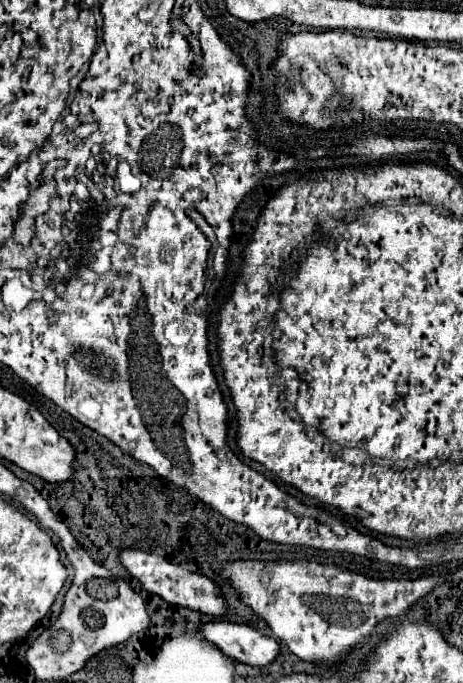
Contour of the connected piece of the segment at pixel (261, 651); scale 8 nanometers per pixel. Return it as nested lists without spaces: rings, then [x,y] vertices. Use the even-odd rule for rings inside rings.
[[[227,621],[205,623],[201,625],[201,635],[225,655],[253,667],[267,667],[279,657],[279,643],[249,625]]]

